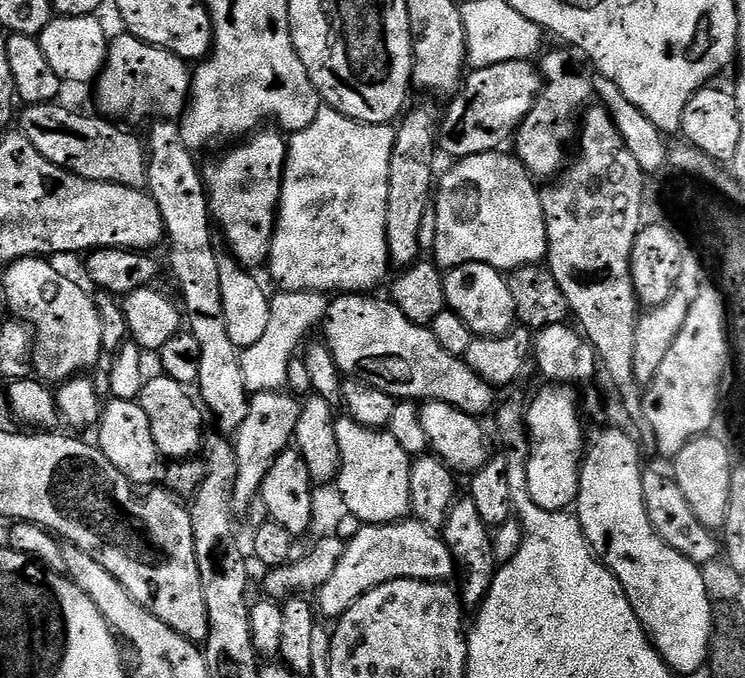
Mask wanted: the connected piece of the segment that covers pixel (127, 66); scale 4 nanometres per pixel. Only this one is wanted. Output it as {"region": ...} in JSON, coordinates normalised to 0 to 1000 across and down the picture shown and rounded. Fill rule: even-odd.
{"region":[[[162,50],[145,68],[140,102],[128,119],[129,142],[140,158],[138,170],[157,178],[173,177],[188,183],[192,177],[213,174],[231,180],[246,173],[258,134],[258,106],[243,83],[201,68],[185,56]],[[203,171],[209,171],[204,173]]]}

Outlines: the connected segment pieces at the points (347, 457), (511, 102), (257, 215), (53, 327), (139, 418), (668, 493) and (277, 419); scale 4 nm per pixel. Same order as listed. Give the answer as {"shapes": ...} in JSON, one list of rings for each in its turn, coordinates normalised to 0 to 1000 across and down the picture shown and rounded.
{"shapes":[[[[466,611],[451,619],[451,637],[459,684],[448,718],[463,736],[468,757],[479,761],[489,776],[530,773],[533,767],[544,765],[553,754],[550,699],[554,674],[534,658],[519,634],[493,631]]],[[[710,88],[677,90],[627,108],[617,134],[605,143],[601,167],[588,183],[588,218],[605,233],[663,224],[691,199],[729,134],[723,102]]],[[[345,192],[326,209],[318,211],[291,242],[285,242],[272,255],[279,279],[282,317],[293,332],[293,342],[301,347],[299,358],[322,391],[333,398],[344,398],[353,391],[362,375],[365,347],[370,338],[370,322],[376,305],[376,282],[381,267],[381,240],[387,232],[387,206],[374,193]]],[[[36,378],[21,383],[4,397],[5,442],[17,468],[32,473],[46,485],[46,518],[43,541],[55,562],[70,569],[79,569],[97,556],[117,550],[133,534],[140,519],[137,510],[137,469],[129,456],[129,444],[107,419],[101,419],[91,407],[85,407],[63,382]]],[[[150,587],[146,591],[146,596],[144,591],[138,597],[132,627],[132,639],[134,637],[132,659],[134,667],[142,670],[142,676],[148,676],[148,681],[153,681],[153,687],[158,687],[161,698],[179,717],[189,717],[188,714],[199,714],[193,717],[208,715],[219,704],[223,695],[223,684],[216,674],[212,658],[207,658],[207,640],[201,640],[201,617],[196,617],[196,605],[191,605],[191,599],[183,590],[158,590]]],[[[879,676],[863,686],[862,690],[862,735],[867,740],[867,758],[872,764],[872,776],[910,817],[926,823],[926,829],[949,835],[969,820],[969,796],[957,780],[949,779],[937,767],[937,758],[926,752],[926,740],[921,740],[921,729],[915,729],[915,717],[910,717],[898,680],[891,676]]],[[[381,575],[346,580],[334,588],[330,622],[325,622],[314,640],[319,699],[314,711],[311,748],[318,757],[330,754],[333,742],[348,733],[352,711],[357,699],[362,699],[362,687],[368,687],[380,667],[388,665],[400,628],[403,602],[404,591]]]]}

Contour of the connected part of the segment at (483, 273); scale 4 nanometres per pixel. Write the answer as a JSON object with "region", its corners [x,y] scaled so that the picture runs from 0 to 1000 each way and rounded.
{"region":[[[621,389],[596,401],[600,459],[615,463],[635,496],[678,496],[694,482],[689,435],[678,413],[678,403],[655,389]]]}

